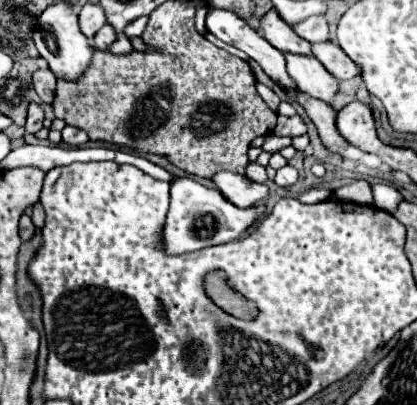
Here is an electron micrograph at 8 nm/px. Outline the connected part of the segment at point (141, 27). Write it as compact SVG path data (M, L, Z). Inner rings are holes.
M142 16L130 23L124 30L124 33L130 39L133 37L140 37L146 28L148 16Z

